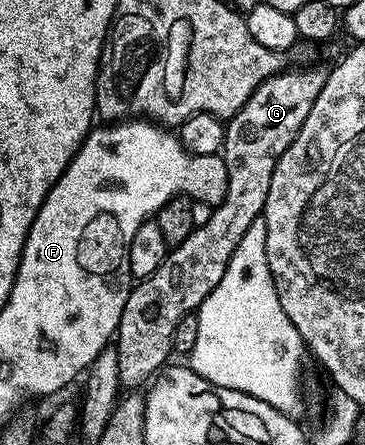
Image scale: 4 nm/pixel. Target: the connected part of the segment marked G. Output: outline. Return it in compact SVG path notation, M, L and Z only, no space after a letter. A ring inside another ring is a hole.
M307 67L304 71L291 71L292 69L284 69L277 75L270 75L269 78L262 83L255 92L249 97L249 101L245 101L245 105L241 105L241 109L232 119L226 120L225 126L227 136L223 142L222 156L223 164L227 167L227 193L223 198L223 202L212 210L209 221L205 221L205 225L196 227L193 233L189 233L189 237L185 237L185 241L181 241L181 245L170 248L168 250L165 261L157 268L152 275L138 280L132 286L129 297L125 301L125 309L121 313L121 321L119 322L119 330L113 339L113 346L119 354L118 364L118 384L123 389L139 389L139 386L150 384L168 366L169 358L173 355L173 337L174 330L181 323L181 319L186 315L198 312L199 307L205 301L205 297L209 297L209 293L213 293L213 289L217 289L217 285L221 281L221 277L225 277L225 269L229 265L229 261L233 257L233 253L237 249L237 245L241 245L241 237L245 237L245 229L249 229L249 225L253 225L253 221L260 218L263 214L263 206L265 205L265 197L269 197L269 185L273 185L273 169L277 169L277 161L281 157L281 153L285 153L285 149L289 149L289 145L297 137L297 133L301 129L301 125L305 121L305 117L309 117L309 109L313 109L313 101L317 101L317 97L321 93L321 89L325 85L328 77L326 70L322 71L319 67Z

